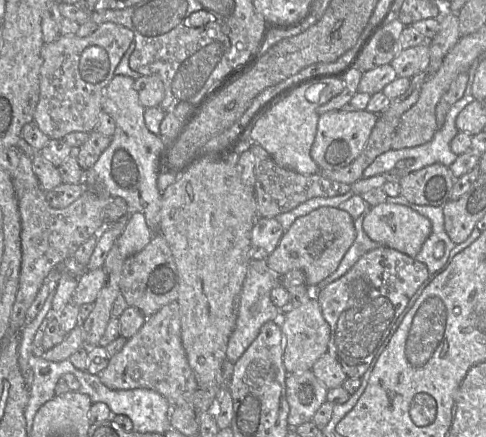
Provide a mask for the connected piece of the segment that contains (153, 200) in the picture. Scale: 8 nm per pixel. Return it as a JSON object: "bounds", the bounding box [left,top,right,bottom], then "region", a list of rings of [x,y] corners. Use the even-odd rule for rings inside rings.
{"bounds":[84,75,164,235],"region":[[[115,75],[107,85],[102,96],[102,109],[115,121],[115,131],[109,146],[102,152],[91,169],[85,172],[84,183],[91,190],[106,190],[111,196],[124,199],[129,211],[140,212],[153,235],[159,228],[161,193],[157,188],[159,172],[155,162],[158,152],[164,146],[161,135],[148,130],[144,121],[144,107],[134,88],[134,79]]]}

